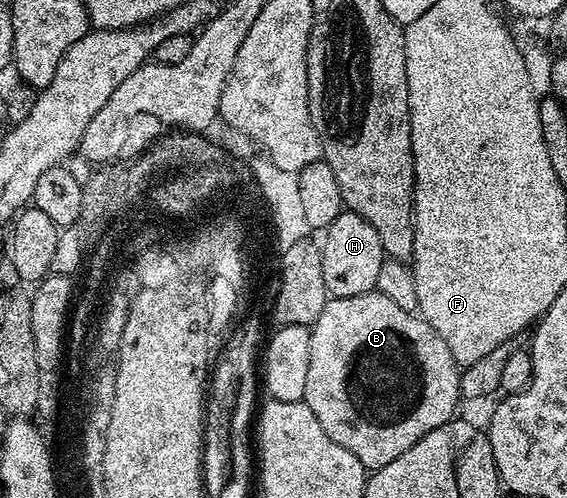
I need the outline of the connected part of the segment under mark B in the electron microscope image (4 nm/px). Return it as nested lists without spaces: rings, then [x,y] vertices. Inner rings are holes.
[[[377,291],[333,297],[310,328],[310,368],[306,371],[303,401],[314,411],[318,423],[322,423],[322,431],[338,447],[346,447],[350,455],[355,455],[365,470],[375,471],[386,467],[386,463],[394,463],[418,439],[457,416],[456,408],[462,404],[461,366],[457,365],[446,339],[415,312],[402,310],[394,300]]]

